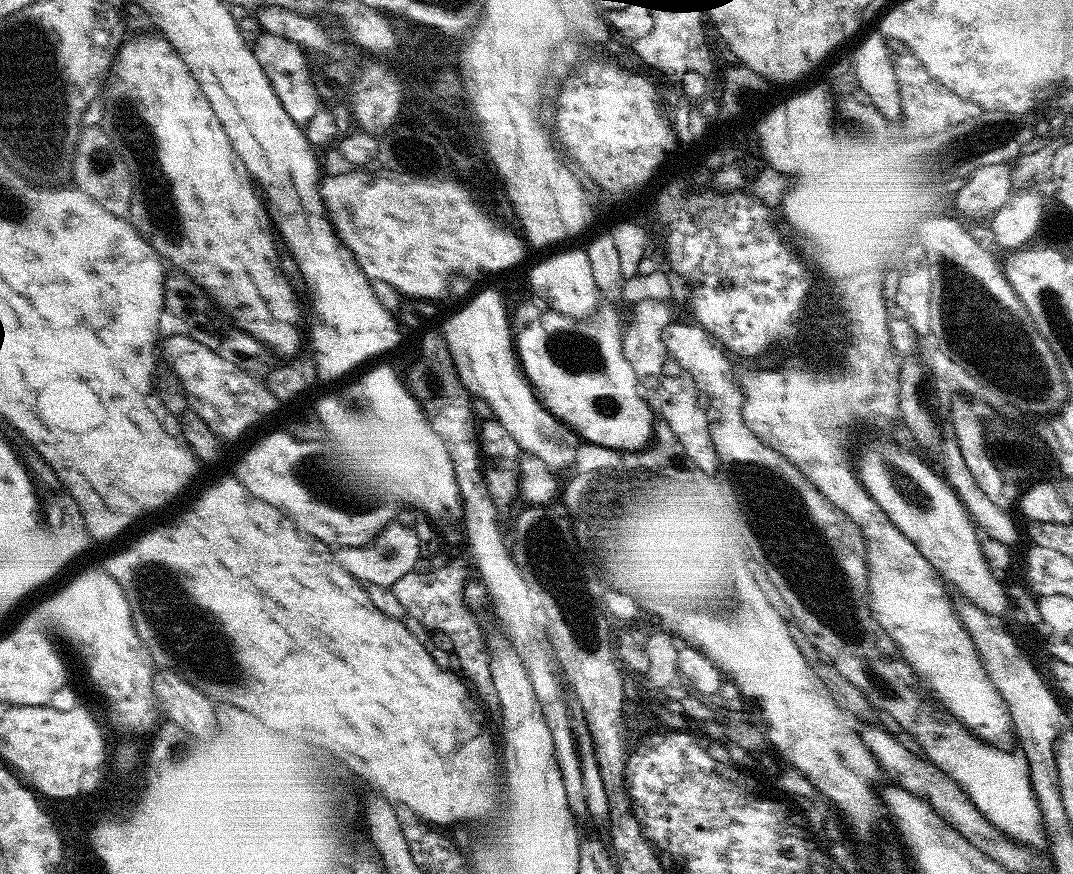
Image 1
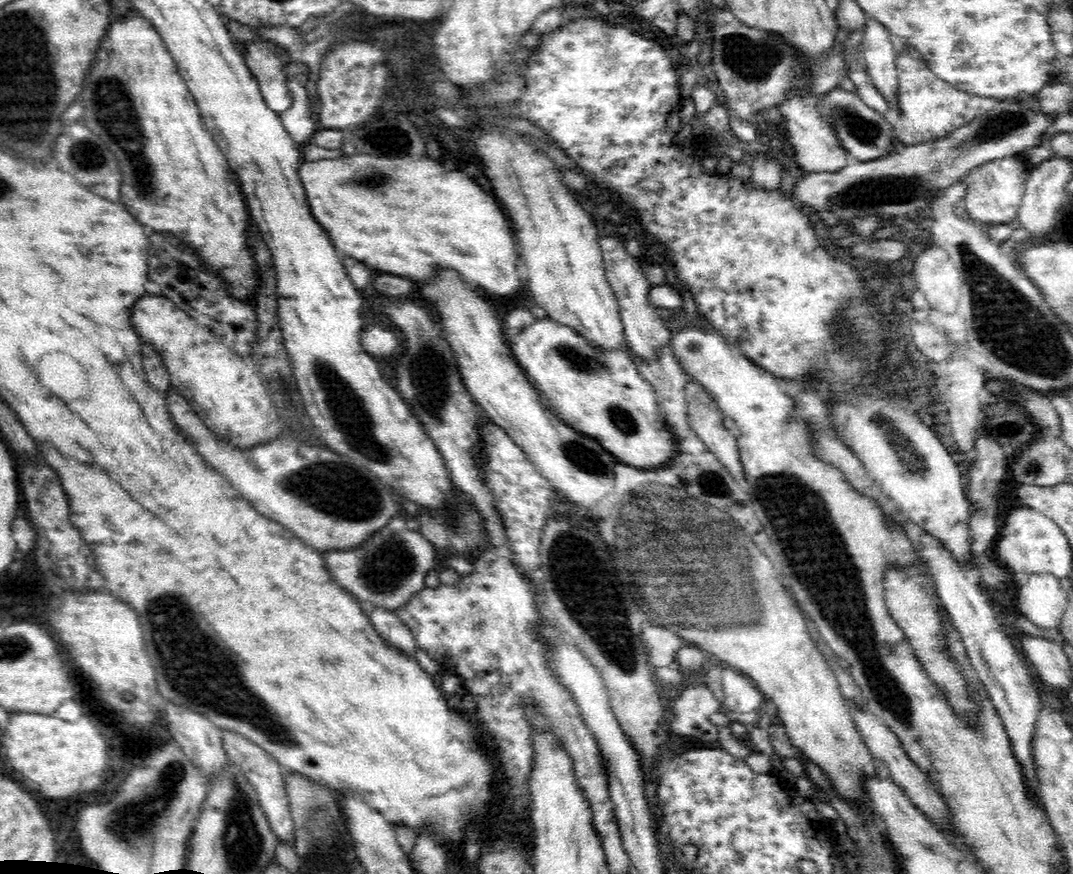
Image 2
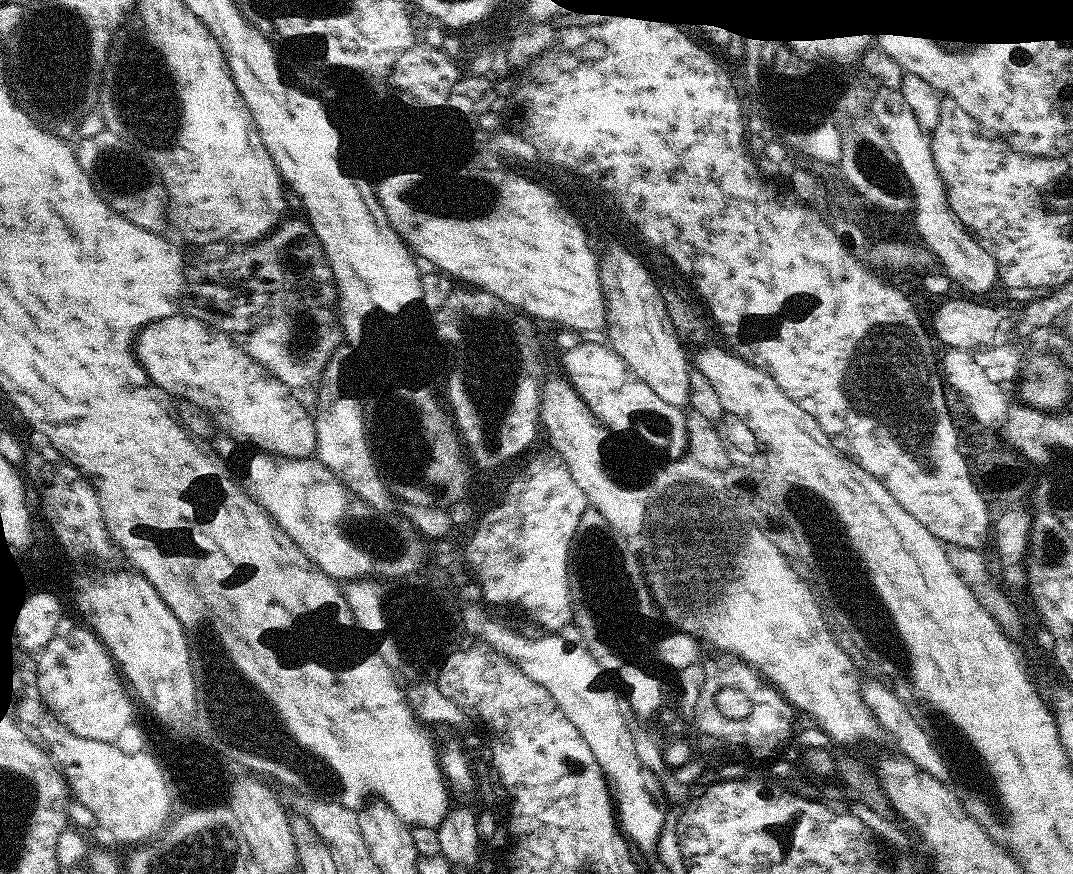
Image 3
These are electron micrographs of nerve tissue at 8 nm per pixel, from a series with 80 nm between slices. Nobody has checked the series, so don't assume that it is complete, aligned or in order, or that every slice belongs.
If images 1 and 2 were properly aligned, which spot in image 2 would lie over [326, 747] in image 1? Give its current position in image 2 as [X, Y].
[323, 776]

